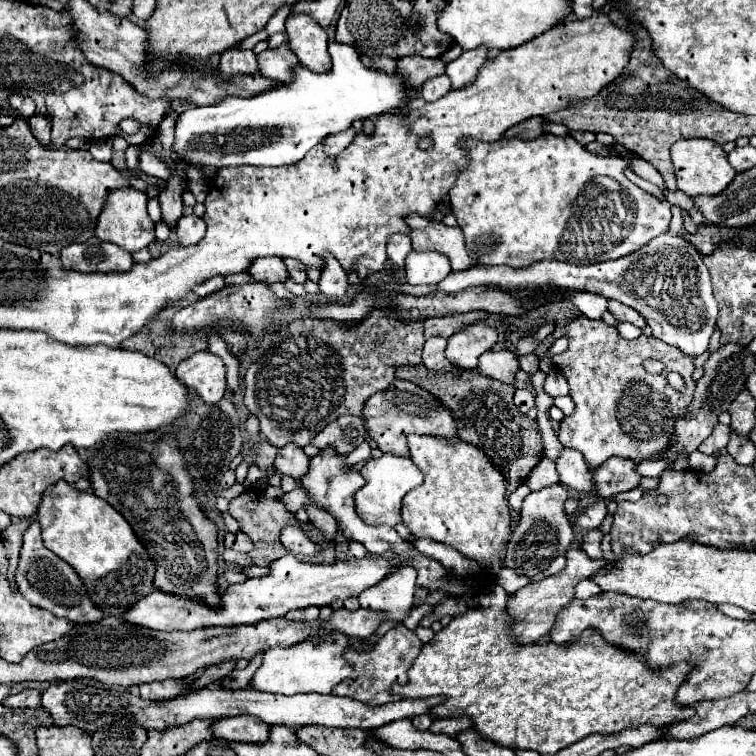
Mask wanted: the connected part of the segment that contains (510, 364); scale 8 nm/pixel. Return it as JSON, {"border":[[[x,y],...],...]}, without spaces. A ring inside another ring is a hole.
{"border":[[[487,351],[475,369],[481,375],[499,379],[503,383],[513,383],[515,373],[519,371],[519,359],[513,351]]]}

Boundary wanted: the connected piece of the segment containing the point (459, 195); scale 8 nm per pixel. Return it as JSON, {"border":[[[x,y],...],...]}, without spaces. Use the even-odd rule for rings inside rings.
{"border":[[[551,133],[533,141],[503,137],[495,143],[467,141],[465,149],[469,151],[471,165],[459,173],[449,191],[449,203],[465,233],[469,257],[481,265],[529,267],[541,259],[591,265],[595,261],[625,257],[669,229],[671,205],[667,201],[631,183],[623,175],[627,163],[621,157],[593,155],[573,137],[557,137]]]}

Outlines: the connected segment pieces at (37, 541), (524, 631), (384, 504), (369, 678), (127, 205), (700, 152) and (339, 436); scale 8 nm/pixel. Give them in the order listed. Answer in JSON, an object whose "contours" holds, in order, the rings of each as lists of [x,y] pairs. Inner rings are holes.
{"contours":[[[[31,519],[25,537],[23,537],[23,545],[21,545],[21,555],[19,555],[19,567],[15,571],[15,581],[19,587],[19,593],[33,603],[35,607],[47,609],[57,617],[65,617],[73,623],[95,623],[103,617],[103,613],[91,603],[91,599],[85,593],[85,587],[81,583],[81,579],[77,577],[77,573],[65,563],[61,561],[55,553],[51,553],[49,549],[45,549],[43,541],[41,541],[41,527],[35,519]],[[67,595],[75,595],[73,601],[67,601]]],[[[571,549],[571,551],[567,551],[565,557],[567,557],[565,569],[561,569],[559,573],[549,575],[537,583],[529,583],[523,589],[509,595],[507,605],[505,605],[505,613],[507,613],[509,623],[511,623],[513,643],[529,645],[529,643],[535,643],[539,637],[547,635],[547,631],[551,629],[551,625],[555,621],[555,613],[573,599],[575,585],[581,579],[595,575],[599,569],[603,569],[607,565],[605,559],[589,559],[581,549]]],[[[391,453],[381,455],[379,459],[369,459],[363,469],[359,471],[363,479],[367,481],[357,493],[355,493],[355,511],[367,525],[389,525],[395,527],[401,523],[401,501],[403,497],[417,487],[423,481],[423,473],[417,469],[417,465],[411,459],[395,457]]],[[[397,625],[393,629],[389,629],[379,641],[377,641],[377,647],[373,647],[373,651],[357,651],[353,645],[349,645],[349,649],[345,649],[343,653],[343,659],[351,663],[351,667],[355,669],[357,677],[355,679],[347,679],[347,681],[341,681],[331,695],[343,695],[343,697],[353,697],[361,703],[367,705],[383,705],[389,702],[383,702],[381,699],[387,699],[391,693],[391,689],[386,690],[385,685],[381,683],[398,682],[405,684],[408,682],[408,670],[411,667],[411,661],[419,655],[419,649],[423,647],[423,643],[419,641],[419,637],[407,629],[405,625]]],[[[133,187],[113,191],[111,197],[107,197],[107,203],[99,215],[95,235],[101,241],[115,243],[129,253],[135,253],[135,251],[149,247],[149,243],[155,241],[155,223],[151,221],[149,213],[147,213],[147,193],[137,191]]],[[[679,139],[671,145],[671,159],[675,165],[677,187],[689,197],[719,195],[737,175],[737,171],[727,161],[727,153],[723,151],[723,147],[709,139]]],[[[339,417],[333,423],[329,423],[321,433],[313,437],[313,445],[323,451],[327,447],[333,447],[339,455],[349,455],[365,441],[367,429],[363,425],[361,417]]]]}

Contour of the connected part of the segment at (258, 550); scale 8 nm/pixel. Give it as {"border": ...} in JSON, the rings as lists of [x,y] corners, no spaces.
{"border":[[[251,487],[251,489],[243,491],[239,497],[231,499],[229,501],[229,515],[237,519],[241,531],[247,533],[249,539],[253,541],[253,549],[249,551],[249,557],[259,567],[267,567],[271,561],[275,561],[275,559],[279,559],[279,557],[285,555],[285,549],[283,549],[281,541],[279,541],[279,531],[285,525],[303,525],[303,529],[307,529],[307,533],[313,537],[313,541],[315,541],[315,533],[319,533],[315,525],[301,523],[291,511],[287,511],[281,499],[269,499],[269,497],[265,497],[263,489],[259,489],[259,487]]]}

